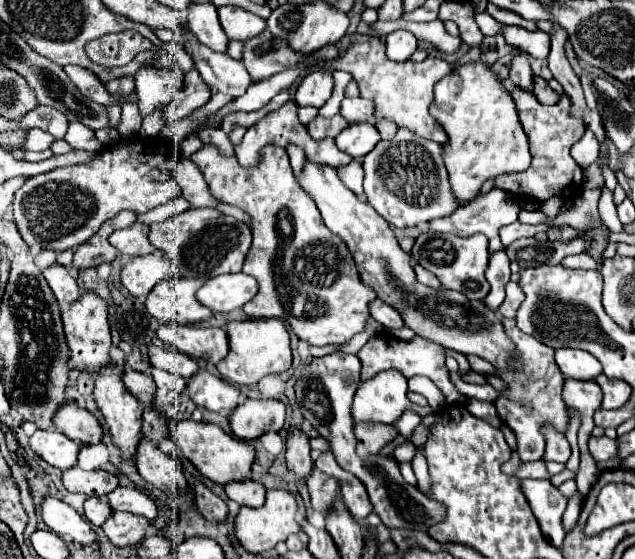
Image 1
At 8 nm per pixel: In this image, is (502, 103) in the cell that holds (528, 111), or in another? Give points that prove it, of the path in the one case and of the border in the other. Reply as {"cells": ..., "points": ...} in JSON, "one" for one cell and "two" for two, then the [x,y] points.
{"cells":"two","points":[[494,179],[499,175],[526,171],[531,164],[529,140],[519,121],[515,102],[508,92],[509,87]]}

